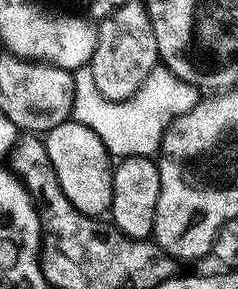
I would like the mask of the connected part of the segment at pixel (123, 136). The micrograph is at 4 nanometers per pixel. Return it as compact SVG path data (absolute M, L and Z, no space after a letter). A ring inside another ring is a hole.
M163 66L152 68L148 77L142 82L142 86L129 100L107 100L105 96L98 94L98 86L94 86L91 67L77 68L74 75L76 81L74 82L71 119L90 130L94 130L94 134L98 134L98 138L102 138L109 153L116 158L125 156L155 157L159 153L164 132L171 126L172 121L190 111L202 98L201 89L194 87L190 82L182 82L182 78L178 78L169 68Z

